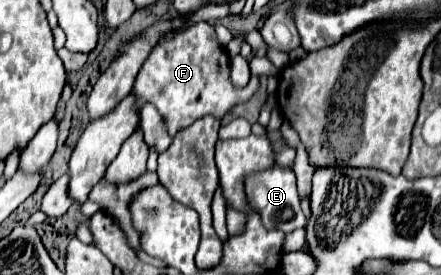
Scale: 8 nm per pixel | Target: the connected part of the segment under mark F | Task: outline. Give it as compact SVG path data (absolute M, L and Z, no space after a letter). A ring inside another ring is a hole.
M197 22L179 36L153 48L135 78L133 92L159 110L169 134L173 136L177 130L191 126L203 116L215 116L221 120L233 106L251 98L259 87L259 77L254 75L253 82L252 86L242 90L231 86L229 56L225 48L217 42L211 24Z

